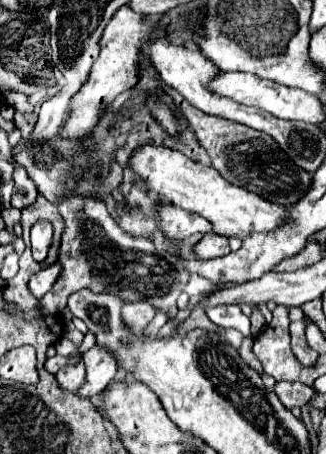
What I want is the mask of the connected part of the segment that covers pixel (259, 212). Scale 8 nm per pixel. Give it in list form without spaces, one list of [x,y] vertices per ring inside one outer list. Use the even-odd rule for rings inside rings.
[[[141,146],[129,160],[129,168],[135,170],[153,192],[161,194],[167,202],[183,210],[197,212],[211,222],[217,234],[227,238],[237,236],[243,240],[251,232],[273,232],[289,220],[289,214],[283,206],[265,198],[257,198],[257,194],[249,194],[245,188],[229,184],[215,168],[193,162],[185,154],[171,148]]]

